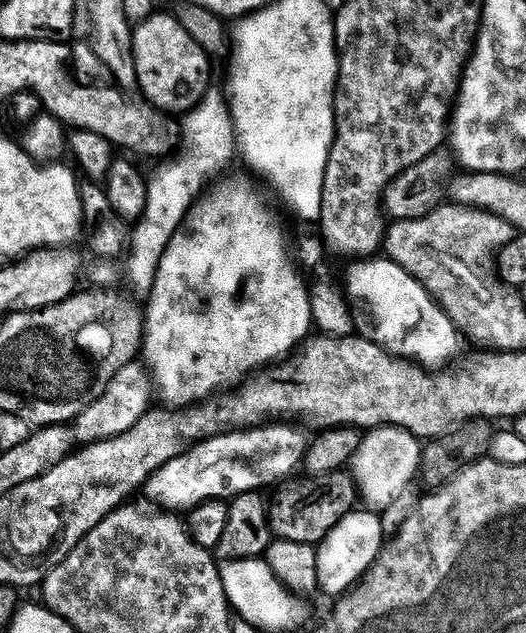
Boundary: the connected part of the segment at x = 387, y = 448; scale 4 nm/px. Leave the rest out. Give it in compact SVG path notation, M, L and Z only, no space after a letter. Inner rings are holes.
M395 425L373 427L361 438L361 446L355 451L351 462L351 474L359 490L362 502L366 501L373 511L384 511L394 508L397 500L409 489L412 481L416 482L421 467L422 442L405 429Z

